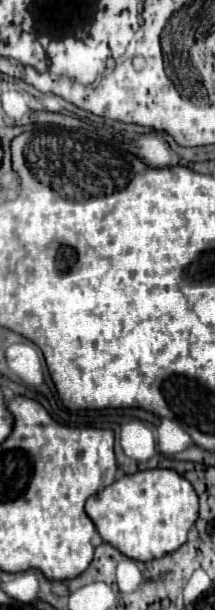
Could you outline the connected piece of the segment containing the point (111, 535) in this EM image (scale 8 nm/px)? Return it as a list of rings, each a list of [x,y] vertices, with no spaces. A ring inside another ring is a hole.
[[[147,469],[125,475],[85,503],[101,539],[135,561],[153,561],[173,553],[187,541],[187,531],[199,517],[199,499],[187,479],[171,469]]]

